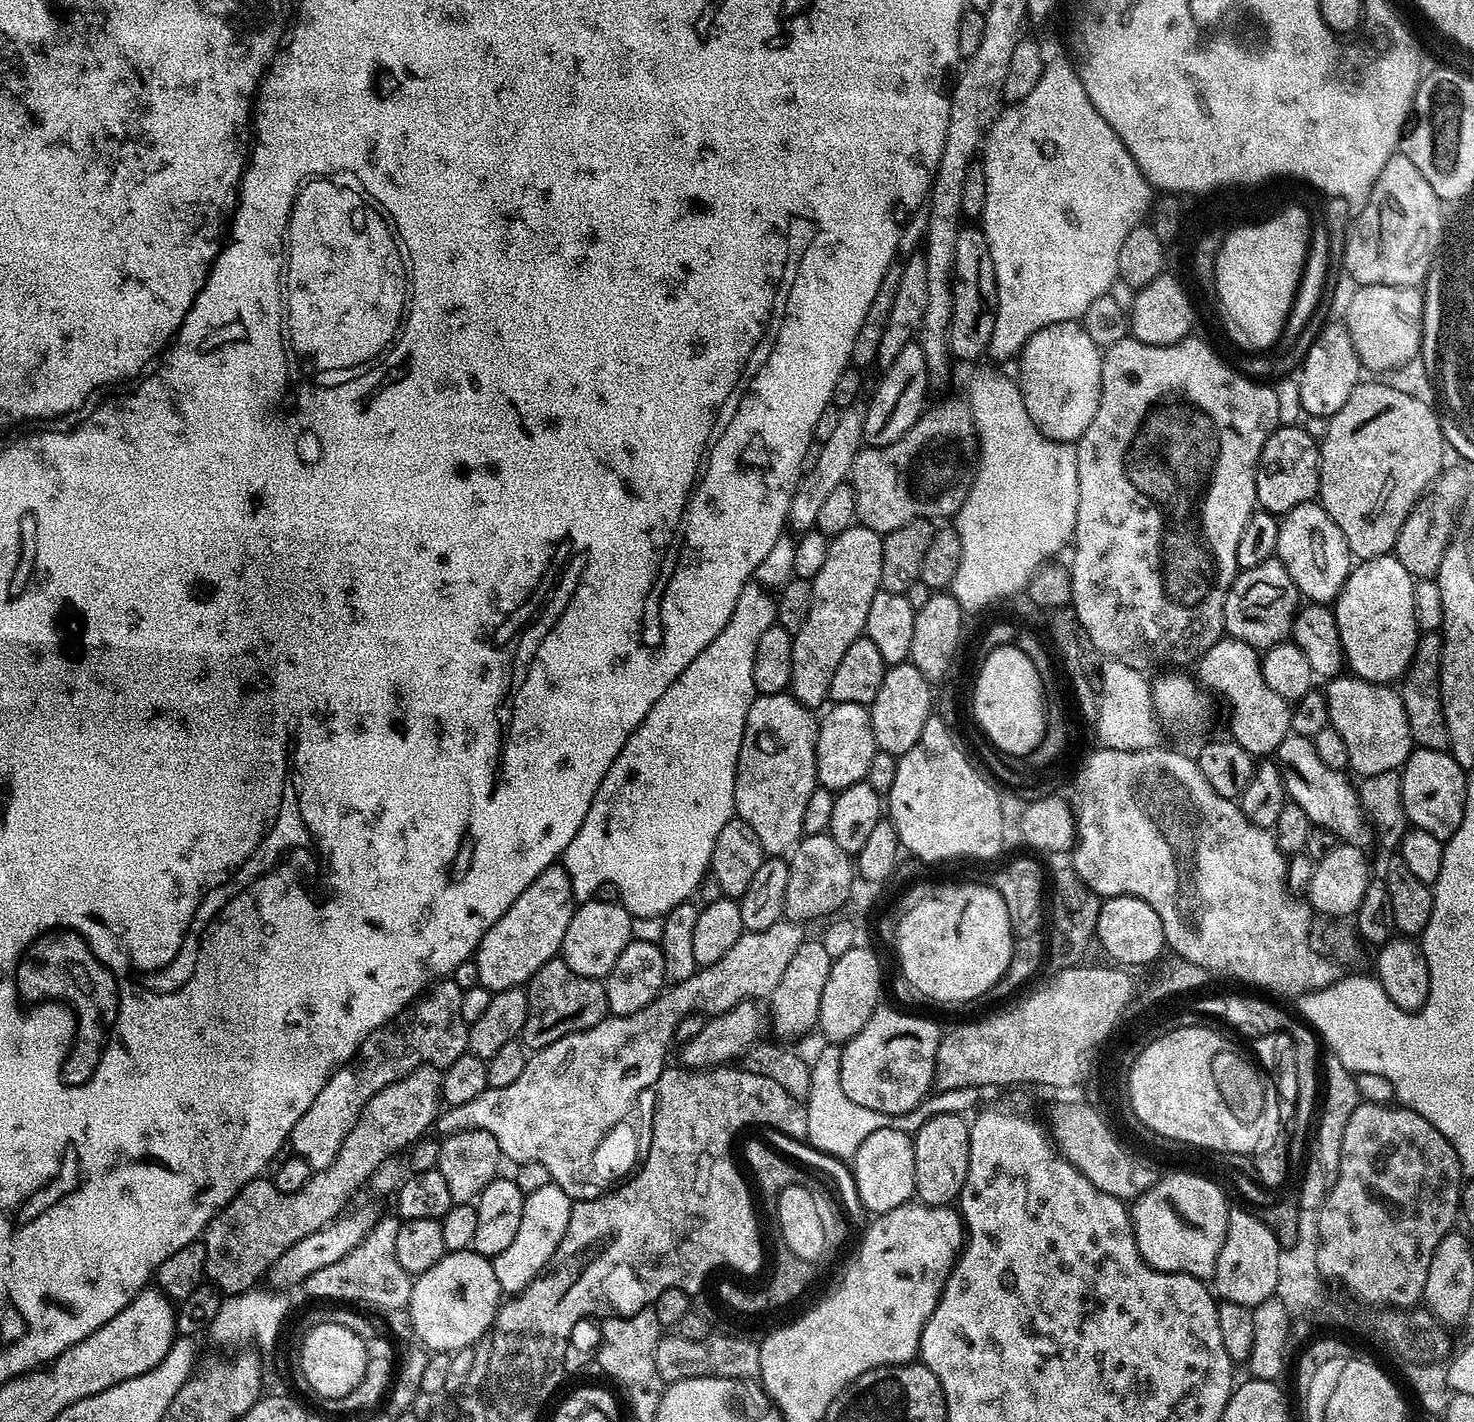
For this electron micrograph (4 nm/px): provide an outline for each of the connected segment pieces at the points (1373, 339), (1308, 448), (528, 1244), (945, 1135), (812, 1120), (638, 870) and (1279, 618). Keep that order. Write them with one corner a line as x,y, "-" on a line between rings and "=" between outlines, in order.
1361,284
1355,289
1357,292
1353,294
1348,300
1348,305
1344,308
1344,317
1342,317
1342,323
1347,328
1349,334
1352,335
1352,341
1354,342
1354,350
1358,354
1360,359
1361,369
1372,371
1372,374
1380,374
1376,372
1388,372
1391,368
1396,368
1399,364
1404,364
1412,355
1421,351
1420,337
1421,337
1421,324
1423,322
1423,298
1422,292
1419,287
1411,288
1410,286
1382,286
1381,284
=
1280,426
1277,427
1275,432
1270,434
1268,441
1262,446
1262,454
1260,455
1260,461
1256,467
1256,503
1263,511
1271,512
1273,514
1283,514
1294,510
1298,506
1315,501
1317,499
1320,490
1320,445
1310,435
1306,434
1306,430
1303,426
=
556,1183
541,1186
525,1195
516,1236
510,1241
510,1246
502,1250
502,1254
491,1257
494,1278
498,1278
501,1293
519,1294
526,1290
526,1286
530,1286
530,1282
534,1282
534,1278
550,1262
554,1250
558,1250
558,1242
562,1242
566,1226
570,1226
573,1203
565,1190
560,1189
=
940,1112
914,1132
914,1196
919,1203
930,1208
942,1208
959,1201
970,1162
969,1127
967,1119
964,1121
952,1112
=
825,1043
824,1049
811,1061
810,1094
806,1101
808,1110
807,1143
820,1152
825,1152
837,1158
851,1158
855,1156
858,1146
874,1134
874,1130
889,1128
898,1130
902,1127
901,1117
887,1116
874,1110
866,1110
866,1106
858,1106
858,1102
850,1102
842,1090
840,1077
841,1049
835,1044
=
749,582
742,590
742,594
738,594
734,614
730,614
730,622
726,622
726,626
722,626
722,634
718,634
718,638
714,638
714,642
710,642
710,646
706,646
706,650
702,650
702,654
698,654
698,658
694,658
694,662
690,662
690,666
686,666
686,670
682,670
682,674
678,674
678,678
668,687
666,694
662,694
662,698
658,698
658,702
654,702
650,714
646,714
646,718
636,727
634,734
630,734
626,746
622,746
622,750
618,754
618,758
614,758
610,770
606,770
606,774
594,794
594,802
590,802
590,810
586,810
586,818
582,818
582,826
578,826
578,834
574,834
574,838
570,838
570,846
566,846
562,857
562,866
570,878
572,895
577,901
593,899
598,886
602,886
602,882
614,882
614,886
618,886
619,903
624,905
624,909
632,917
662,918
674,906
693,899
694,893
712,863
714,841
718,839
722,826
726,826
726,822
733,819
736,810
734,802
736,763
738,754
742,750
746,714
758,695
754,686
754,650
758,650
758,638
762,638
762,633
775,623
776,602
773,593
758,583
=
1273,558
1262,562
1262,566
1254,566
1237,571
1236,579
1233,580
1230,590
1226,594
1224,603
1224,630
1233,640
1246,642
1251,648
1267,650
1275,644
1283,644
1291,637
1292,619
1295,618
1298,609
1301,607
1302,597
1300,591
1294,586
1286,566
1279,560

